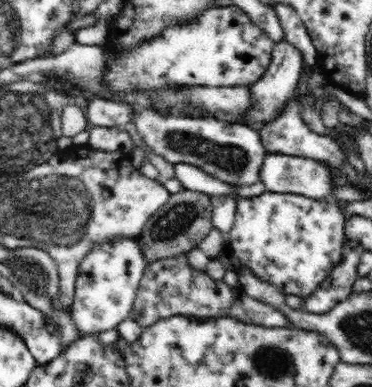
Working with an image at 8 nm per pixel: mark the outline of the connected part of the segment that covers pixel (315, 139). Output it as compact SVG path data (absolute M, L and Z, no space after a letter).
M295 98L287 102L281 116L277 116L273 122L264 123L256 129L267 153L310 158L336 167L345 165L346 158L343 149L336 144L333 136L317 134L307 127L301 119L299 105Z

